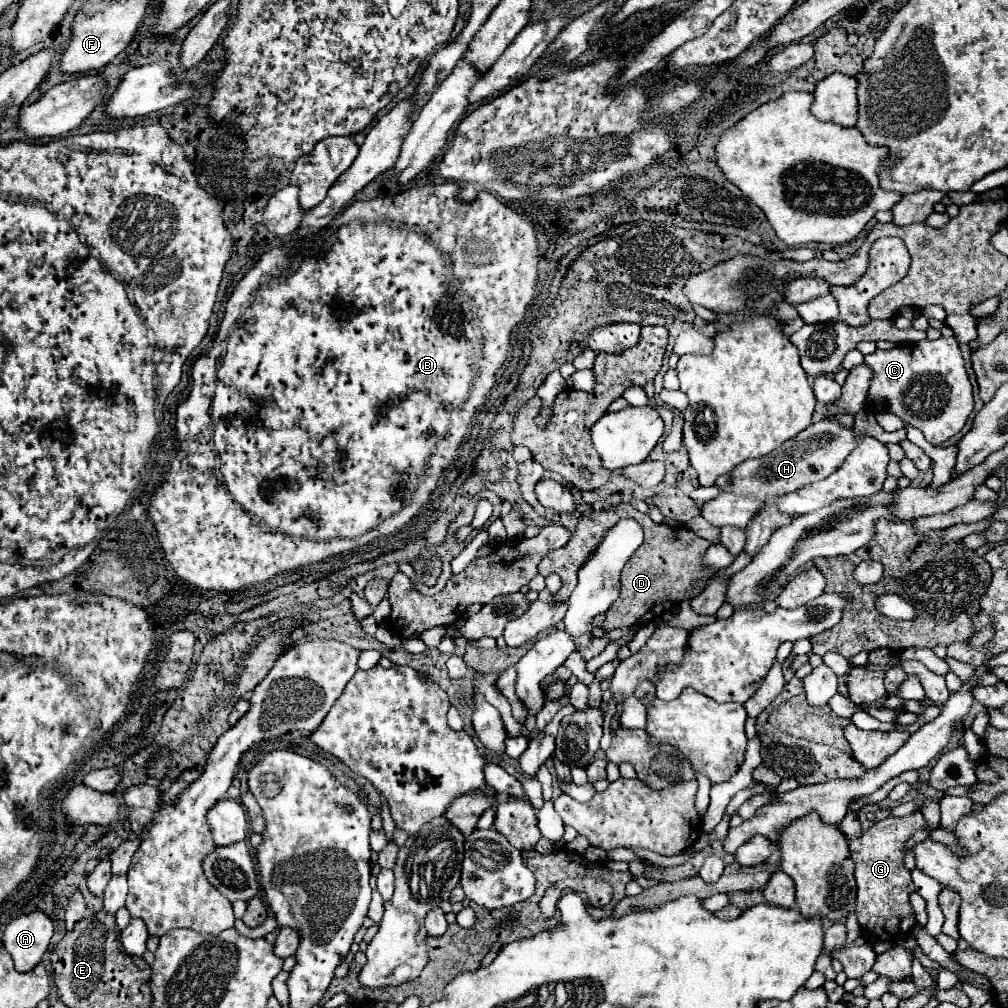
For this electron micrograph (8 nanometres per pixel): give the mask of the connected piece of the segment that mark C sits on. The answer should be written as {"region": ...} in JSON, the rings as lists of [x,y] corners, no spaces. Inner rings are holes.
{"region":[[[939,337],[935,341],[923,339],[919,343],[897,345],[895,349],[877,349],[871,355],[865,355],[865,365],[871,367],[873,377],[867,393],[867,403],[885,403],[885,407],[897,415],[905,425],[923,431],[925,439],[933,445],[943,445],[951,437],[955,437],[963,425],[967,423],[973,411],[973,391],[965,371],[965,361],[959,351],[959,343],[955,337]]]}

